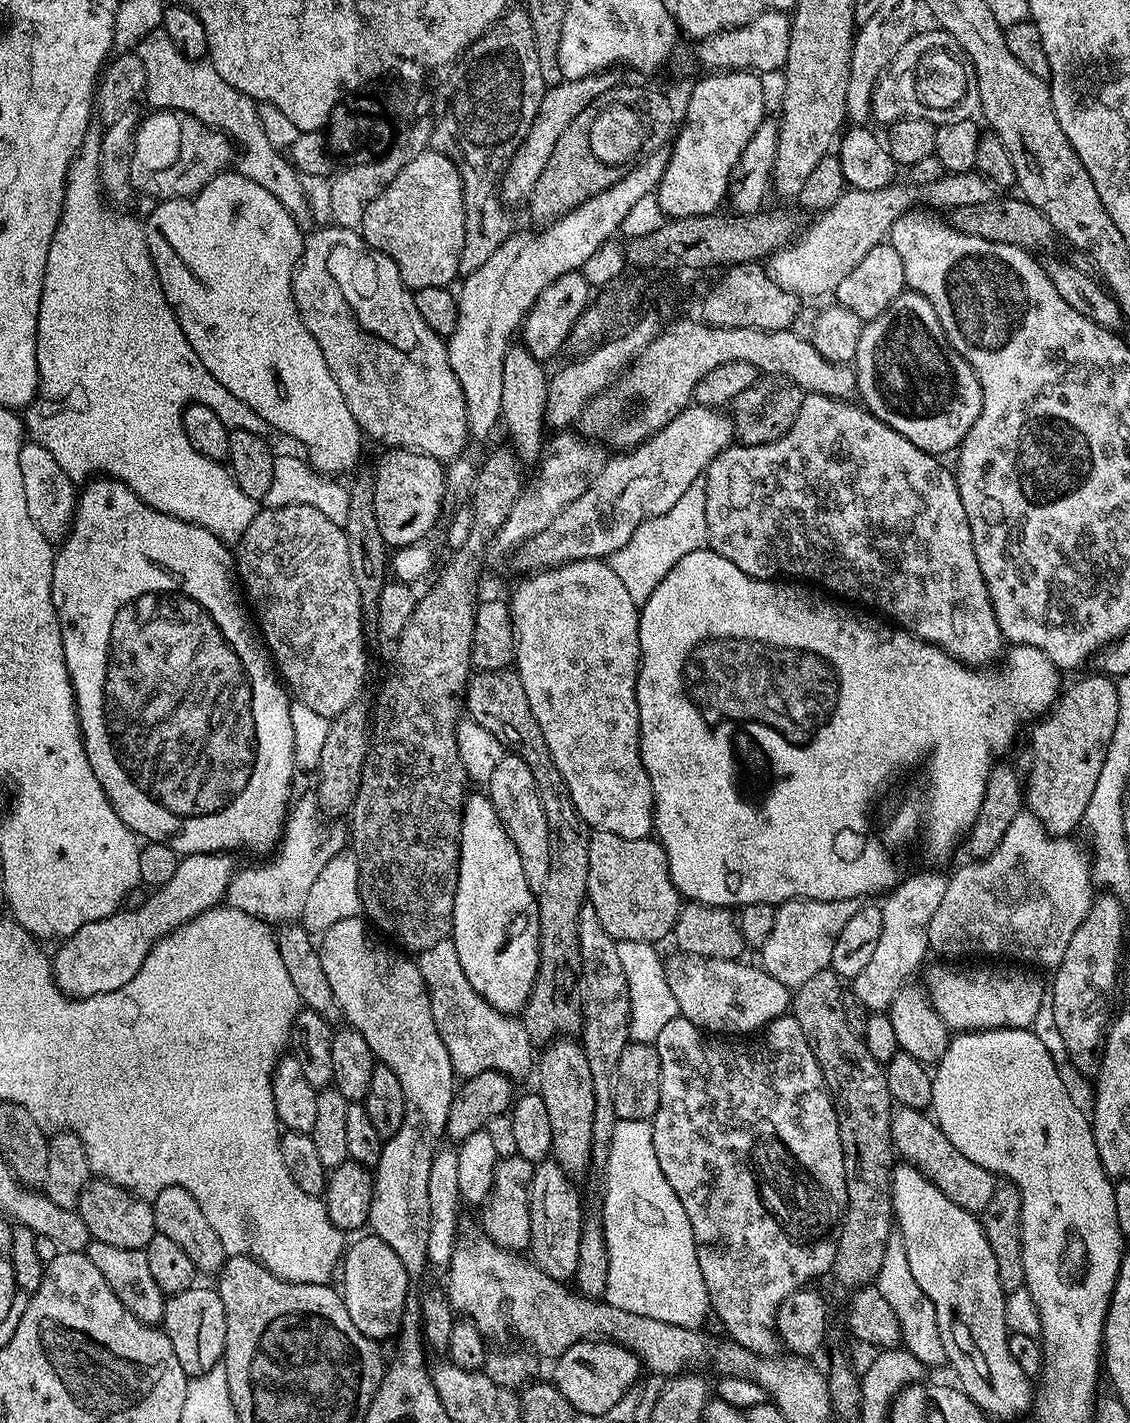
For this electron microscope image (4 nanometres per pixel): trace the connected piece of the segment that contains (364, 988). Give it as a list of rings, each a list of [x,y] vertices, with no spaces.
[[[360,916],[335,920],[319,937],[318,947],[322,970],[326,970],[326,979],[330,982],[330,990],[334,990],[334,998],[338,1002],[343,1019],[348,1019],[360,1031],[357,1032],[359,1039],[368,1043],[373,1057],[390,1070],[394,1070],[394,1074],[398,1074],[398,1082],[402,1082],[406,1114],[400,1129],[385,1139],[382,1158],[378,1158],[376,1163],[367,1227],[371,1235],[382,1239],[398,1254],[409,1281],[416,1282],[420,1275],[424,1276],[429,1271],[427,1250],[430,1203],[427,1183],[430,1180],[433,1153],[446,1136],[448,1115],[452,1099],[456,1097],[458,1077],[452,1069],[446,1042],[442,1042],[442,1034],[438,1034],[438,1026],[432,1013],[432,999],[428,996],[428,987],[420,973],[419,963],[401,954],[395,947],[387,948],[383,944],[385,941],[379,935],[372,936],[371,931],[373,932],[373,929]]]

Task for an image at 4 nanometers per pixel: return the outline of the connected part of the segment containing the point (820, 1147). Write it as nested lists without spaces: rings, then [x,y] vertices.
[[[677,1014],[655,1036],[654,1047],[660,1059],[660,1105],[650,1121],[654,1134],[654,1154],[658,1154],[658,1166],[662,1166],[666,1182],[670,1182],[674,1194],[680,1196],[686,1218],[690,1218],[696,1239],[698,1264],[702,1266],[711,1311],[720,1315],[725,1330],[732,1335],[729,1337],[743,1348],[749,1348],[759,1356],[779,1353],[782,1340],[778,1335],[778,1313],[785,1302],[791,1301],[793,1294],[807,1285],[804,1284],[807,1280],[816,1280],[833,1271],[839,1248],[839,1234],[847,1210],[846,1173],[843,1169],[838,1114],[827,1080],[814,1056],[814,1050],[810,1050],[806,1042],[806,1034],[802,1034],[802,1026],[798,1026],[795,1016],[791,1014],[774,1018],[751,1038],[721,1038],[705,1032],[694,1026],[694,1022]]]

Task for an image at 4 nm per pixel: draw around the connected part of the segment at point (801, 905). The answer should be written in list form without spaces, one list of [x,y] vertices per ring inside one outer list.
[[[787,900],[774,911],[774,930],[770,930],[770,938],[759,949],[759,963],[789,990],[800,988],[802,982],[831,965],[838,934],[842,934],[842,928],[854,918],[857,909],[854,900]]]

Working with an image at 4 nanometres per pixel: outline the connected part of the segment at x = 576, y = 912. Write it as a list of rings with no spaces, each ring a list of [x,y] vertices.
[[[483,670],[477,671],[475,675],[469,679],[468,687],[466,689],[466,712],[467,715],[468,712],[472,715],[472,717],[470,717],[471,723],[484,727],[486,731],[489,731],[490,734],[494,736],[494,738],[501,741],[505,749],[511,750],[517,756],[521,756],[526,762],[526,766],[530,766],[530,774],[534,774],[534,782],[536,783],[536,789],[538,790],[538,798],[542,802],[542,814],[546,814],[546,826],[548,827],[548,833],[550,834],[550,846],[552,847],[552,853],[550,854],[550,875],[546,877],[546,882],[543,884],[540,893],[538,893],[538,903],[540,905],[540,965],[538,966],[538,974],[536,975],[536,981],[532,987],[532,993],[530,994],[528,1003],[524,1005],[522,1019],[524,1021],[524,1025],[526,1026],[528,1039],[532,1041],[533,1045],[547,1046],[554,1040],[568,1038],[573,1034],[579,1033],[584,1022],[584,993],[582,991],[582,977],[580,975],[582,958],[580,957],[580,946],[578,944],[578,920],[580,918],[580,911],[584,909],[585,903],[588,900],[588,875],[590,874],[590,829],[588,825],[584,823],[583,818],[581,818],[578,814],[578,810],[570,798],[570,790],[566,786],[566,782],[562,778],[562,774],[558,774],[558,766],[554,766],[554,758],[550,758],[550,750],[544,741],[544,735],[540,729],[540,723],[536,721],[534,714],[530,710],[530,702],[526,698],[526,690],[520,681],[519,672],[515,670],[501,670],[499,672],[485,672]]]

